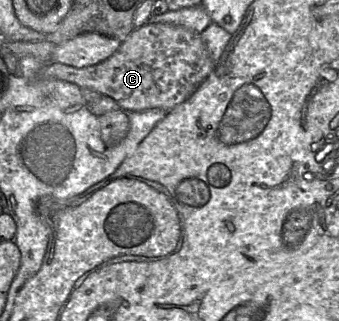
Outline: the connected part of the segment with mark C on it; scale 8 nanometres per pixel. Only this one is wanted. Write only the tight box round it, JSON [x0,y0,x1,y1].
[43,22,215,112]

